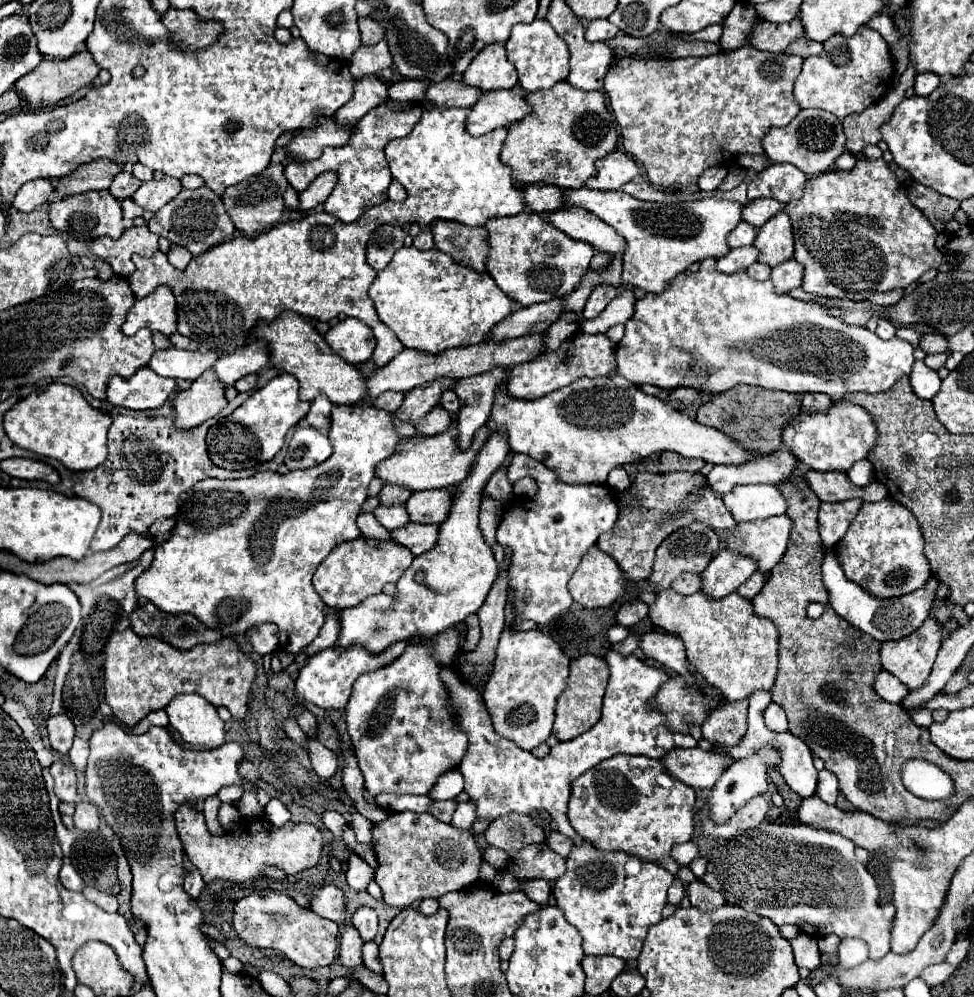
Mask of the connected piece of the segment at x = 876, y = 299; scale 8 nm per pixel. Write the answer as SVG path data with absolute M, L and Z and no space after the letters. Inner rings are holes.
M889 290L889 292L883 292L883 294L875 294L873 298L869 298L873 304L879 304L879 306L893 306L897 304L901 298L903 298L903 290Z

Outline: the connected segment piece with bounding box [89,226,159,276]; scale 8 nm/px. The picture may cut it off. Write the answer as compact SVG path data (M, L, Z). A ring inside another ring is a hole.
M131 226L123 232L119 240L111 238L95 238L89 244L91 254L103 258L107 264L111 264L115 274L127 276L135 272L135 264L131 262L133 254L151 258L159 248L157 248L159 236L149 232L147 226Z

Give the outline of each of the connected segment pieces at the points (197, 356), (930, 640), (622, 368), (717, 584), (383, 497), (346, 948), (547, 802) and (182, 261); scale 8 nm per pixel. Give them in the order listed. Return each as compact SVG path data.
M155 350L149 368L159 376L169 378L183 378L183 380L197 380L207 368L213 366L211 352L189 352L189 350Z
M927 618L923 622L923 626L909 634L907 638L901 638L901 640L895 640L895 642L885 642L881 646L881 666L899 676L899 680L909 688L909 690L915 690L915 688L921 688L925 684L925 680L929 678L931 674L931 668L933 668L933 662L937 658L937 652L941 648L941 640L943 640L943 632L939 628L939 624L935 624L935 620Z
M705 258L701 262L701 268L695 274L681 274L671 280L671 284L661 292L661 294L645 294L645 298L635 302L635 314L631 320L625 322L625 336L617 344L617 368L615 374L625 376L633 384L653 384L665 390L673 390L677 386L693 386L699 388L707 394L715 392L725 392L737 384L751 384L751 386L761 386L767 390L783 390L783 392L825 392L833 400L839 400L843 394L849 392L869 392L869 394L879 394L889 390L901 376L909 376L913 368L913 346L907 340L901 338L891 338L891 340L881 340L875 332L863 328L863 326L849 326L841 322L839 318L829 314L827 306L821 306L817 302L803 302L795 300L789 294L777 294L773 288L771 280L759 282L749 278L745 272L735 272L735 274L721 274L715 270L715 258Z
M723 548L701 572L701 590L711 598L723 598L735 592L755 570L757 562L753 558Z
M387 484L383 486L379 500L383 506L395 506L395 504L405 504L413 492L407 488L399 488L397 484Z
M345 926L343 934L341 934L341 946L339 946L339 962L341 962L341 966L357 970L363 964L361 946L363 946L363 940L361 940L359 932L353 926Z
M613 648L607 650L605 660L611 670L611 678L605 691L601 720L589 732L577 736L575 740L555 744L545 758L535 758L531 752L519 748L511 740L501 738L493 730L491 716L485 708L481 692L465 684L453 670L441 670L441 678L449 688L449 702L453 706L451 710L469 736L469 750L463 756L461 774L465 778L465 792L469 792L471 800L475 802L479 818L495 820L501 814L519 812L529 814L539 826L543 826L537 814L545 812L555 822L555 830L571 838L577 846L583 844L583 838L567 820L569 784L575 778L615 754L643 754L649 758L663 758L669 750L697 746L697 740L693 736L669 730L669 726L665 724L665 716L659 716L651 706L651 700L657 696L659 686L667 678L663 670L647 666L633 654L621 656L619 652L613 652Z
M173 244L171 250L169 250L169 254L167 254L167 258L169 258L169 264L171 264L171 266L175 266L175 268L179 268L179 270L185 270L187 264L189 264L189 260L191 260L193 256L189 254L189 250Z

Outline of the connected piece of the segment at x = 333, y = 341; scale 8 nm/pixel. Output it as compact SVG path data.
M345 318L325 334L327 344L349 364L365 364L375 350L371 328L355 318Z

